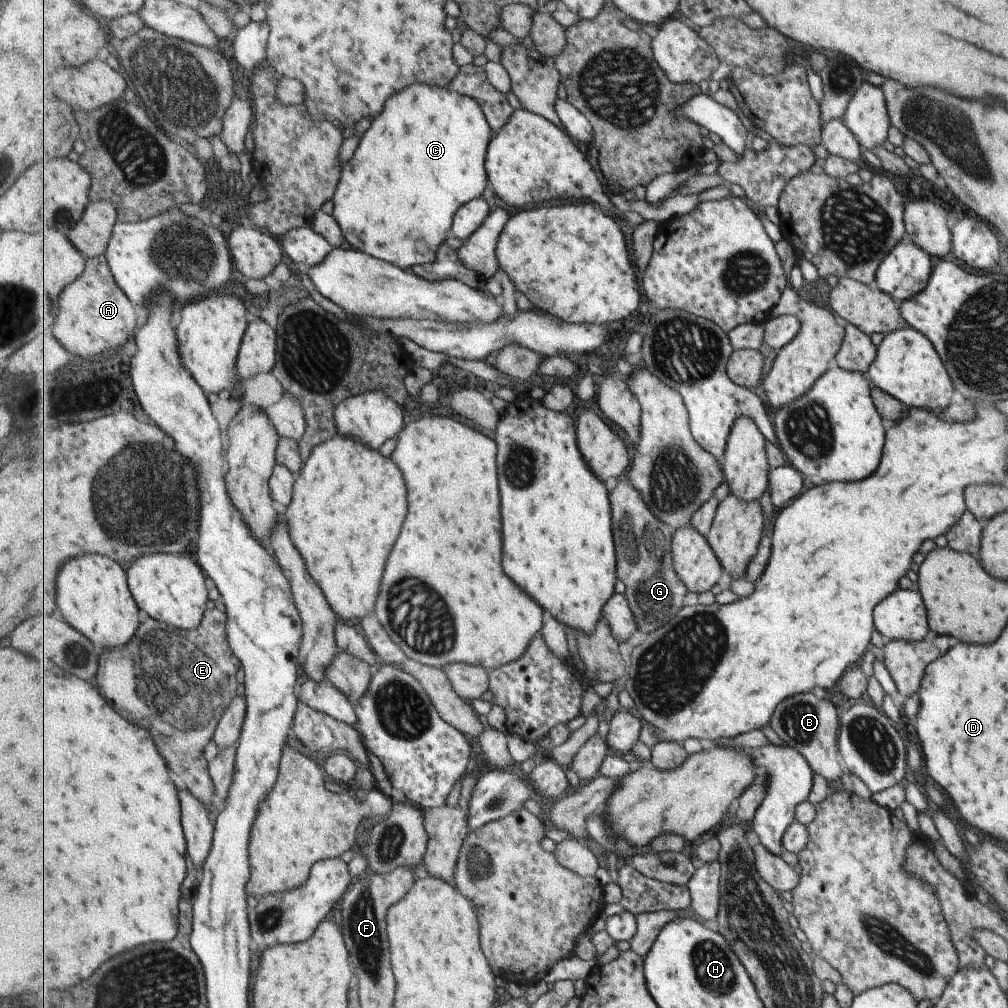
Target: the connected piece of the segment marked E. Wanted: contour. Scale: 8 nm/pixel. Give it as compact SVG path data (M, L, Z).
M217 594L217 602L213 602L213 606L209 606L209 610L206 611L204 622L197 629L179 629L175 626L167 625L162 621L153 619L146 611L140 610L140 628L137 630L136 636L126 645L123 650L119 646L112 646L109 651L116 651L114 656L106 656L107 658L117 658L118 661L102 661L99 664L99 678L101 680L101 689L104 692L104 697L110 700L117 712L123 714L125 718L129 717L129 720L135 720L141 724L141 726L149 726L154 736L156 744L159 746L164 758L168 760L169 769L173 771L173 774L177 775L177 778L181 780L183 788L190 794L196 796L203 804L211 803L215 804L215 791L213 776L208 770L210 761L209 758L205 758L205 750L209 750L209 742L214 742L213 738L216 738L217 728L221 725L221 720L225 717L225 712L229 710L229 706L232 706L233 698L237 698L237 690L241 690L241 682L237 682L237 674L241 674L242 663L240 659L232 652L232 647L228 642L228 614L226 611L228 607L225 602L221 602L222 595Z

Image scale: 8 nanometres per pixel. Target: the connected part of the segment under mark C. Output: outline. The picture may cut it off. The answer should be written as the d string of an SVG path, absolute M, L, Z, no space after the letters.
M427 84L412 85L405 91L397 94L396 97L393 97L388 102L383 112L373 118L371 126L362 136L355 155L342 166L342 176L332 202L334 204L333 216L337 220L346 241L353 248L365 250L367 254L373 254L377 258L393 262L393 264L397 264L397 266L401 266L403 269L412 269L416 265L436 263L440 247L445 242L445 239L451 235L456 213L465 204L478 199L487 190L487 186L489 186L485 162L488 158L488 149L492 138L492 128L489 127L487 115L484 114L484 106L476 102L476 99L448 90L447 87Z

